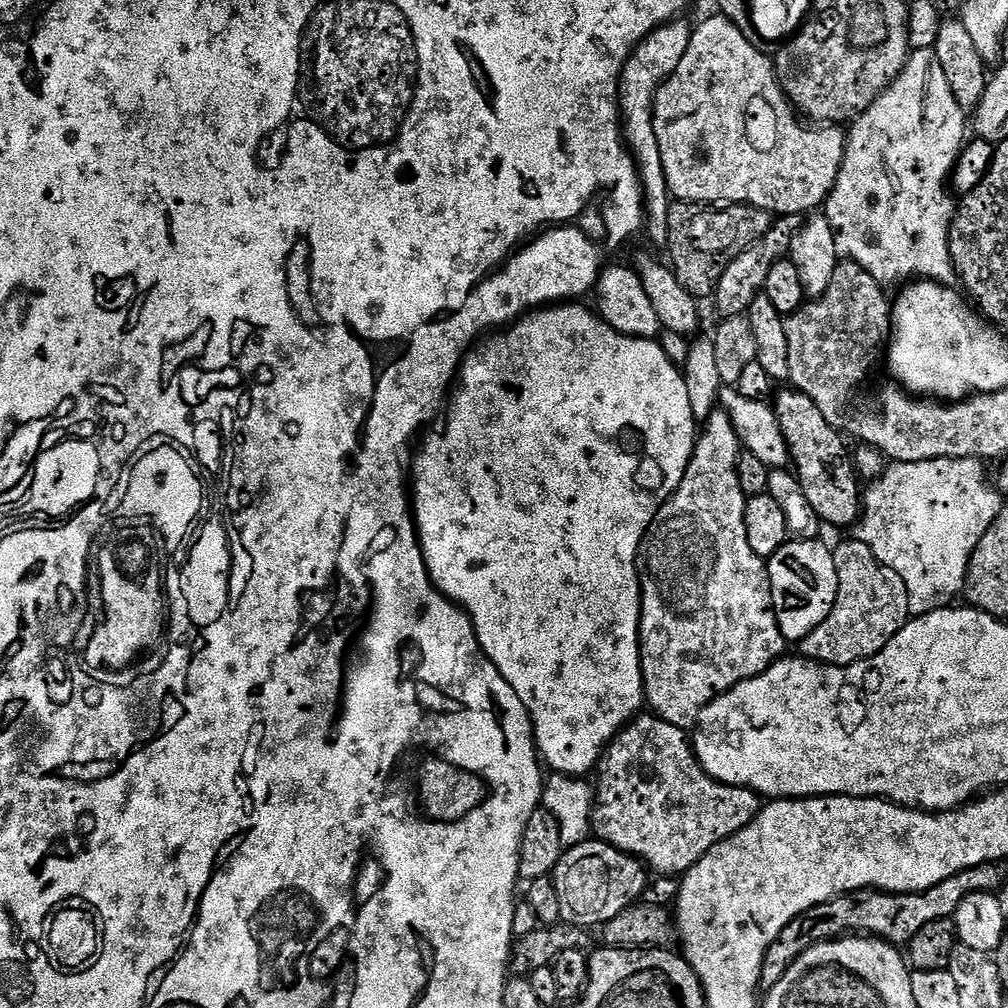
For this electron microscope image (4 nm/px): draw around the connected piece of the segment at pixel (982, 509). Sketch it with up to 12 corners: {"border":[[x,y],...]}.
{"border":[[979,459],[889,463],[858,539],[913,613],[961,591],[1002,507]]}

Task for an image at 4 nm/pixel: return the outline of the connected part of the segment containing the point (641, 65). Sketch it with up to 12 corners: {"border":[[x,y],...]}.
{"border":[[689,25],[657,28],[624,63],[622,134],[637,163],[644,234],[664,242],[670,203],[654,135],[657,90],[689,45]]}

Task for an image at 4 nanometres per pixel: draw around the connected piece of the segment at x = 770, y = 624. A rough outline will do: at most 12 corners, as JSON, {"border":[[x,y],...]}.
{"border":[[724,410],[636,557],[644,698],[685,730],[786,647]]}

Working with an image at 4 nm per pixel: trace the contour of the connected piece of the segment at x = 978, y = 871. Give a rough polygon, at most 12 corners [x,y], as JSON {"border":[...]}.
{"border":[[999,863],[928,892],[865,890],[797,916],[769,946],[760,988],[819,942],[863,934],[907,945],[972,893],[1005,883]]}

